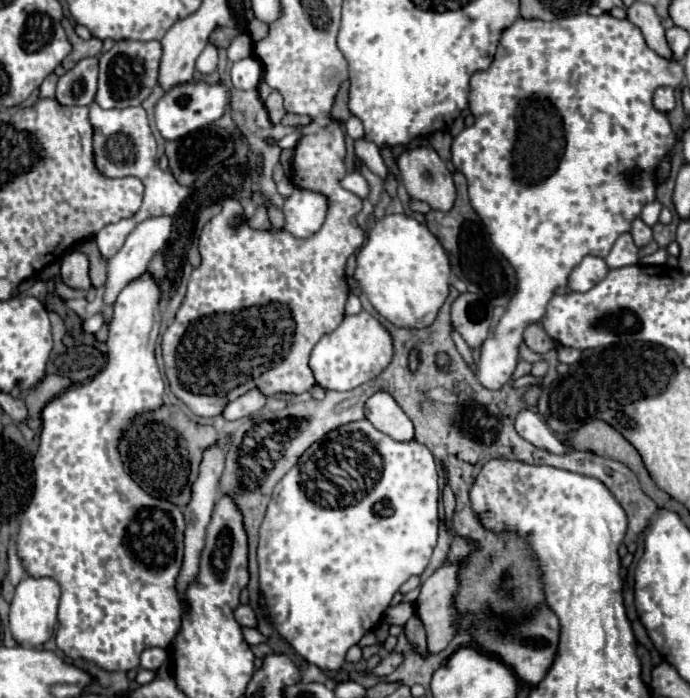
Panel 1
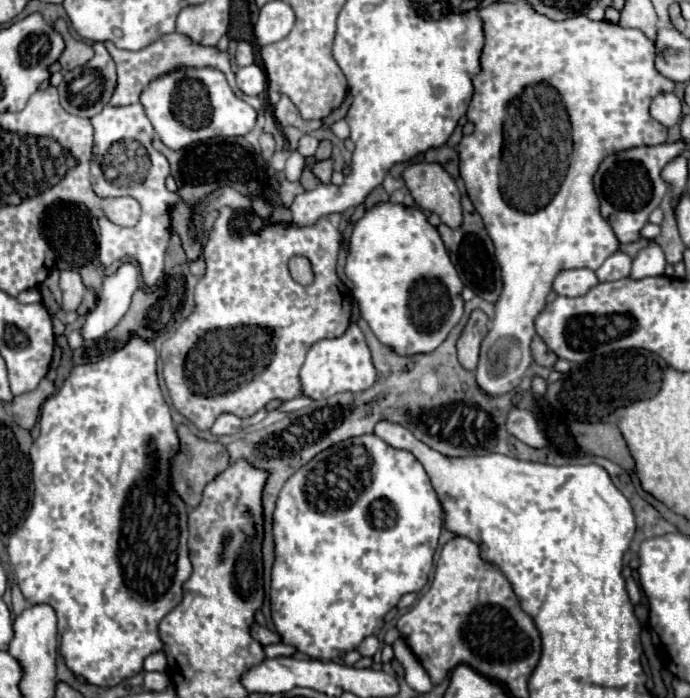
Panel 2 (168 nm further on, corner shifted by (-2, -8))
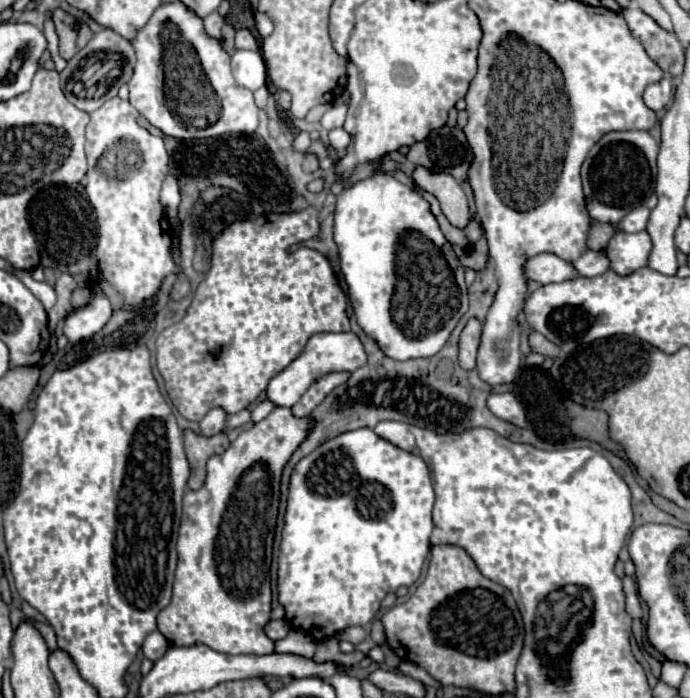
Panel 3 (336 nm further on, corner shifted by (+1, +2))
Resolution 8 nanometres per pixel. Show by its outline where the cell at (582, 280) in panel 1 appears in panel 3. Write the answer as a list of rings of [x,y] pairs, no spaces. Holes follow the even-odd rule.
[[[541,253],[541,255],[527,261],[525,275],[531,281],[537,281],[541,285],[549,285],[549,283],[577,279],[579,273],[569,261],[563,261],[561,257],[551,255],[551,253]]]

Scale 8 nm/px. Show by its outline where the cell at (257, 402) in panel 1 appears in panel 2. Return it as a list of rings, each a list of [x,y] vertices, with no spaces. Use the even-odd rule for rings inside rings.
[[[226,413],[226,415],[220,415],[220,417],[214,421],[210,433],[216,435],[216,437],[220,437],[220,435],[234,435],[234,433],[240,429],[240,425],[242,425],[242,419],[240,419],[240,417]]]

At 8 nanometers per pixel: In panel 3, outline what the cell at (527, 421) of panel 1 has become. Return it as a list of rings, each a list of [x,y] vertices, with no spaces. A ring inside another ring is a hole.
[[[493,393],[487,399],[487,407],[503,421],[509,421],[517,427],[527,427],[527,417],[523,405],[513,393]]]

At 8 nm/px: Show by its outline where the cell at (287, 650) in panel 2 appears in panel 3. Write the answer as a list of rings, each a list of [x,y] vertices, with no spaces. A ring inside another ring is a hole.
[[[291,629],[285,639],[279,639],[275,643],[277,653],[297,653],[303,657],[313,657],[315,649],[317,649],[317,641],[309,637],[305,631],[297,631],[297,629]]]

